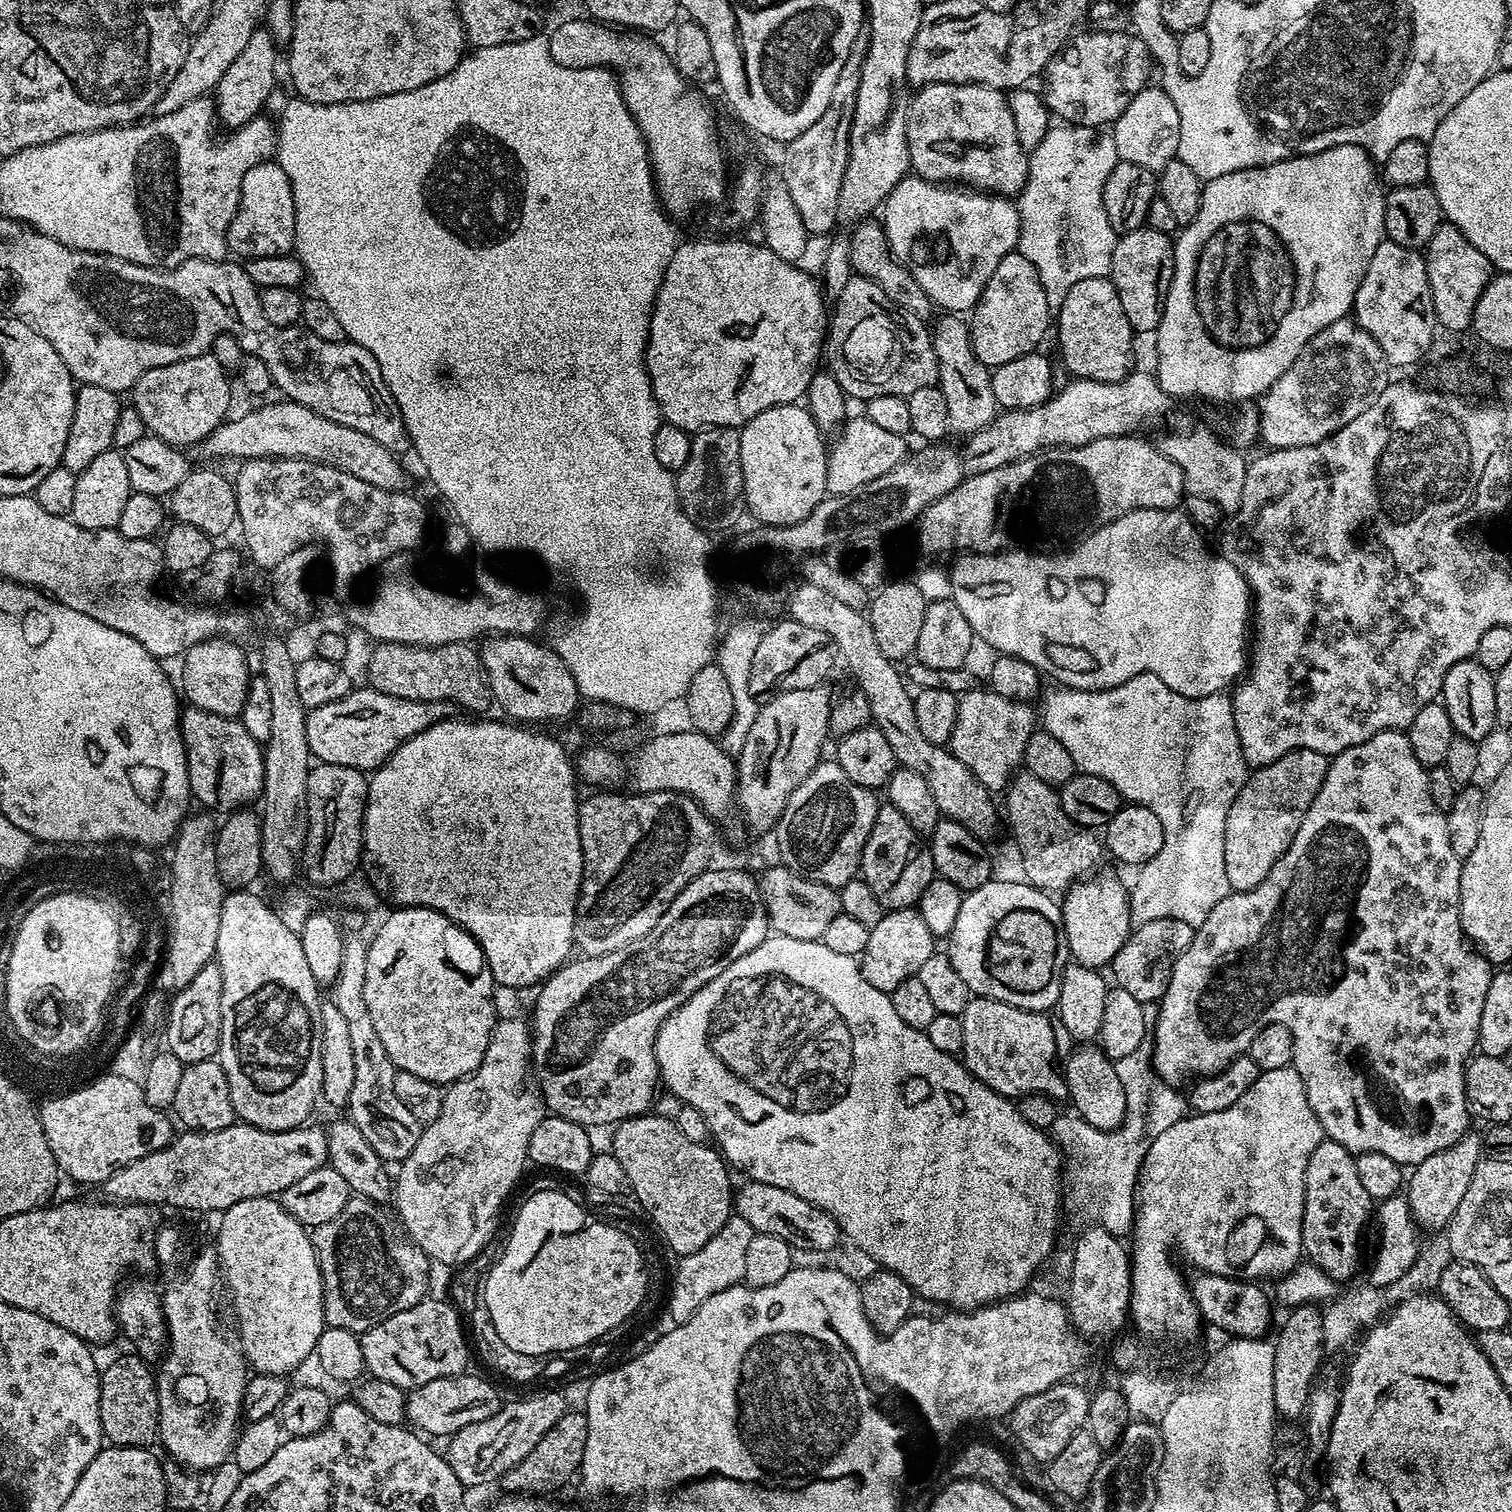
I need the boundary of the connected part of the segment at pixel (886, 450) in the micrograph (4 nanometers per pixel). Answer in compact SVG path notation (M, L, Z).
M867 415L854 416L839 429L835 437L837 440L833 444L831 441L828 448L826 486L836 498L847 498L850 493L874 482L874 478L882 478L886 470L894 470L894 466L902 463L910 452L909 441L905 437L890 434L890 430L882 430L875 422L870 422Z

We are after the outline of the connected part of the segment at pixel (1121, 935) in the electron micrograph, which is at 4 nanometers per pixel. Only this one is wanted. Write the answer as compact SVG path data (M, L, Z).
M1099 872L1073 884L1063 893L1060 904L1071 959L1097 970L1103 969L1103 964L1104 967L1111 965L1114 954L1122 950L1134 927L1130 892L1126 884L1124 888L1123 882L1112 872Z

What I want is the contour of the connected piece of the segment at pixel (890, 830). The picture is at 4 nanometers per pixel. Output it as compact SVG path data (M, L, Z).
M884 802L877 807L870 838L866 838L866 846L862 850L859 875L868 883L870 890L874 890L878 902L882 902L886 910L919 905L922 890L926 890L934 879L932 852L927 843L890 803Z

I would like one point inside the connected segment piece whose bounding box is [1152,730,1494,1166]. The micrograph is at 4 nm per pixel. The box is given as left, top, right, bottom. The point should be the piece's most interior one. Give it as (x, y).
(1354, 942)

